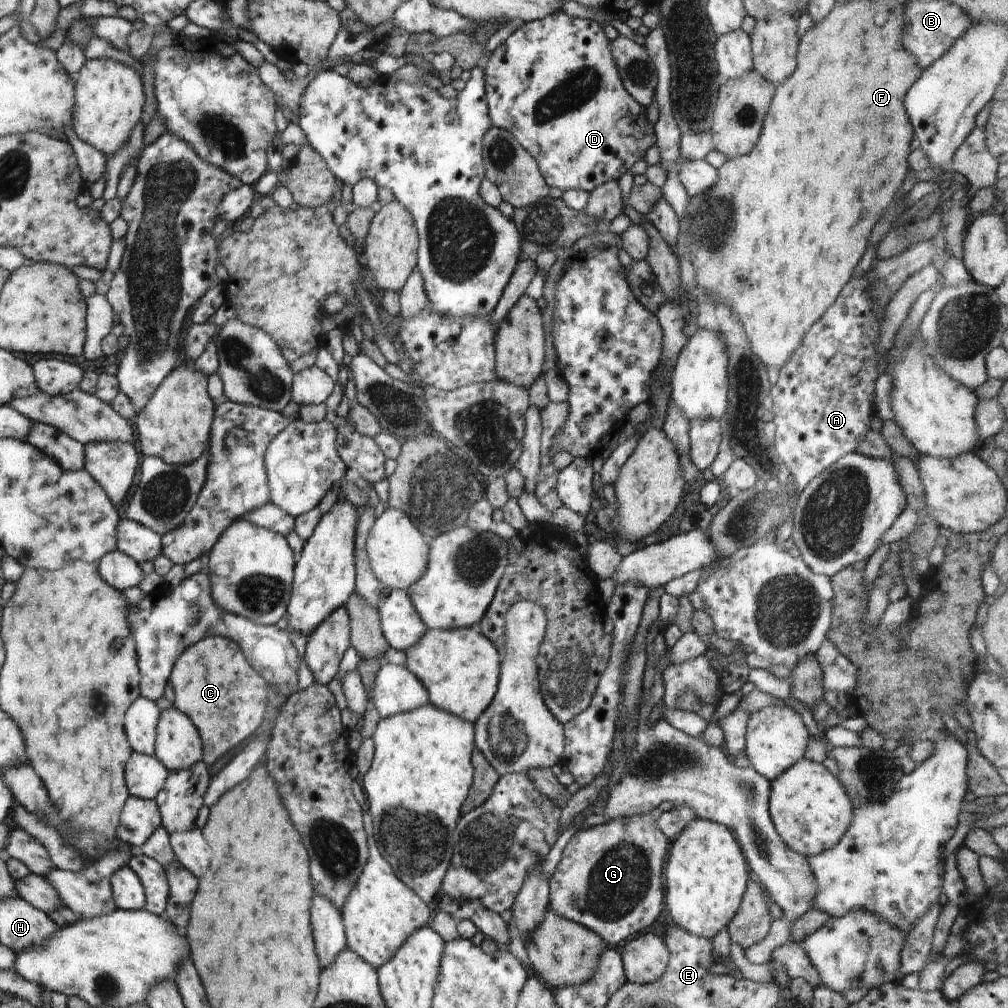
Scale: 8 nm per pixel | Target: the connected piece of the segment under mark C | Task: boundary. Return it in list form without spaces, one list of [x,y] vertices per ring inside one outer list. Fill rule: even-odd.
[[[206,635],[185,648],[174,663],[169,681],[175,692],[173,706],[190,718],[200,735],[206,765],[214,764],[263,724],[270,684],[248,664],[233,640]]]

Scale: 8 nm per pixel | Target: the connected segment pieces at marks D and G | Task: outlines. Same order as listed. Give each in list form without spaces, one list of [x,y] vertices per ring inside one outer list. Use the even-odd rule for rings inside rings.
[[[559,9],[544,18],[524,23],[504,40],[504,44],[498,45],[492,51],[483,68],[483,81],[485,84],[485,101],[488,105],[491,124],[511,132],[511,135],[534,157],[546,184],[549,187],[558,188],[562,192],[568,189],[578,189],[591,193],[601,184],[608,181],[618,181],[620,176],[628,172],[630,167],[642,159],[646,151],[657,142],[655,128],[652,128],[652,124],[646,118],[646,110],[642,116],[642,108],[623,87],[614,57],[611,55],[610,41],[604,33],[603,26],[598,21],[568,16]]]
[[[650,812],[644,815],[636,815],[633,817],[618,817],[612,819],[609,823],[603,825],[594,825],[593,827],[586,828],[585,830],[577,831],[570,841],[566,844],[561,860],[555,868],[553,876],[549,879],[549,906],[558,916],[565,918],[566,920],[575,922],[588,930],[594,931],[608,947],[615,947],[632,938],[634,934],[638,934],[640,930],[648,928],[650,924],[657,923],[658,916],[662,912],[664,906],[664,884],[662,884],[662,872],[664,872],[664,856],[668,852],[668,840],[667,836],[658,828],[655,823],[657,813]]]

